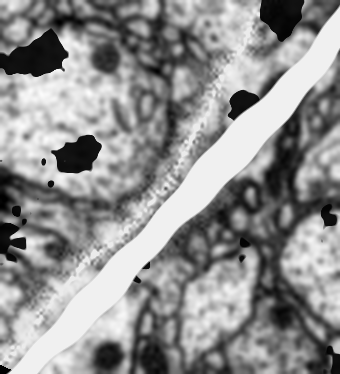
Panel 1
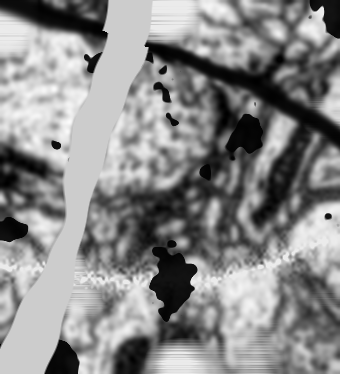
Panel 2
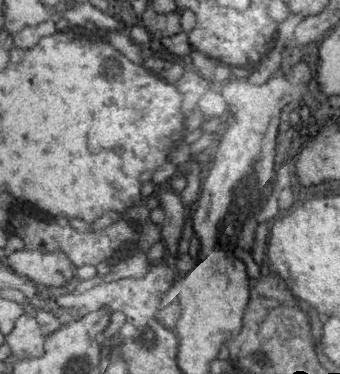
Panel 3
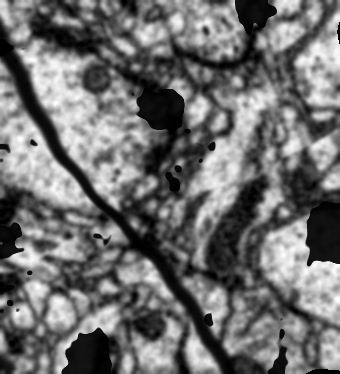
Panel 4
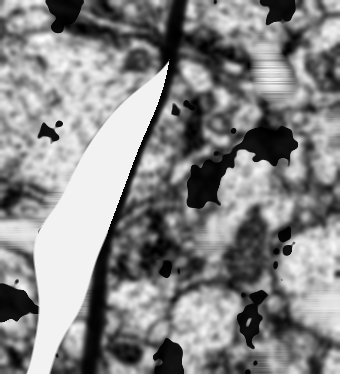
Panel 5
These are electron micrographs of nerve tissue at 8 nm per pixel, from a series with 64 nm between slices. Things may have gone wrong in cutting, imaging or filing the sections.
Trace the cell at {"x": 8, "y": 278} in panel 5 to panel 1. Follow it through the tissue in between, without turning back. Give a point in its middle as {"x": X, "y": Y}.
{"x": 5, "y": 296}

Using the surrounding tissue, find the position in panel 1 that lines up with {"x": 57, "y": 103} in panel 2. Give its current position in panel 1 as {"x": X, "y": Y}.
{"x": 47, "y": 132}

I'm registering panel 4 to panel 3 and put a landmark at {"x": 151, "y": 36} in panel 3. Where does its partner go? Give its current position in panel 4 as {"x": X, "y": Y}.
{"x": 139, "y": 49}

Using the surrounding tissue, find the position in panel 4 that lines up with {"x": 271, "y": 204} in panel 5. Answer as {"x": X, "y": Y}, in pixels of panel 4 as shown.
{"x": 257, "y": 200}

